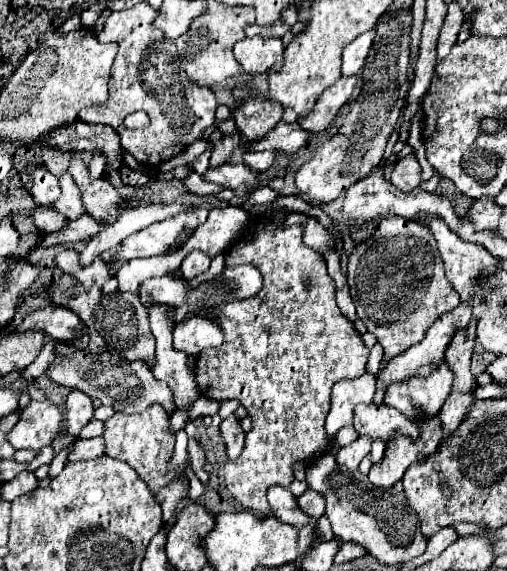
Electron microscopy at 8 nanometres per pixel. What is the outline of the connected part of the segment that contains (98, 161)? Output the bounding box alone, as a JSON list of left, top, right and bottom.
[89,156,105,180]

